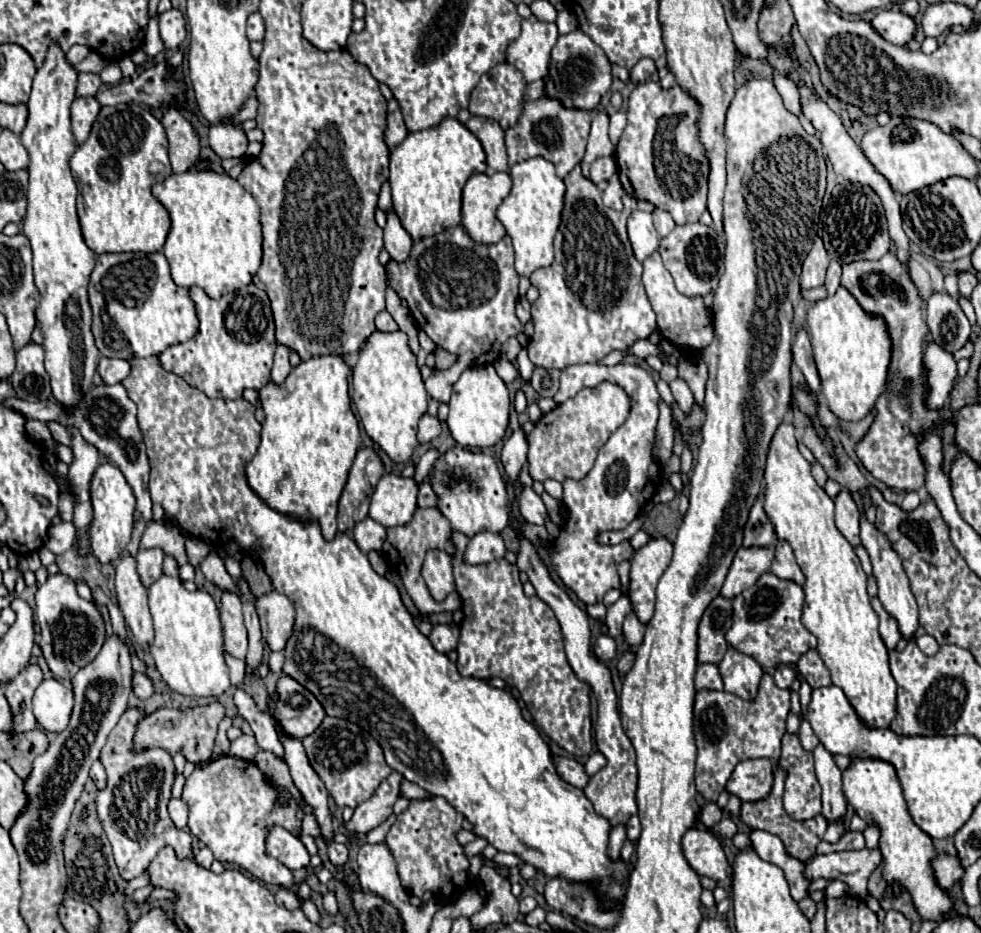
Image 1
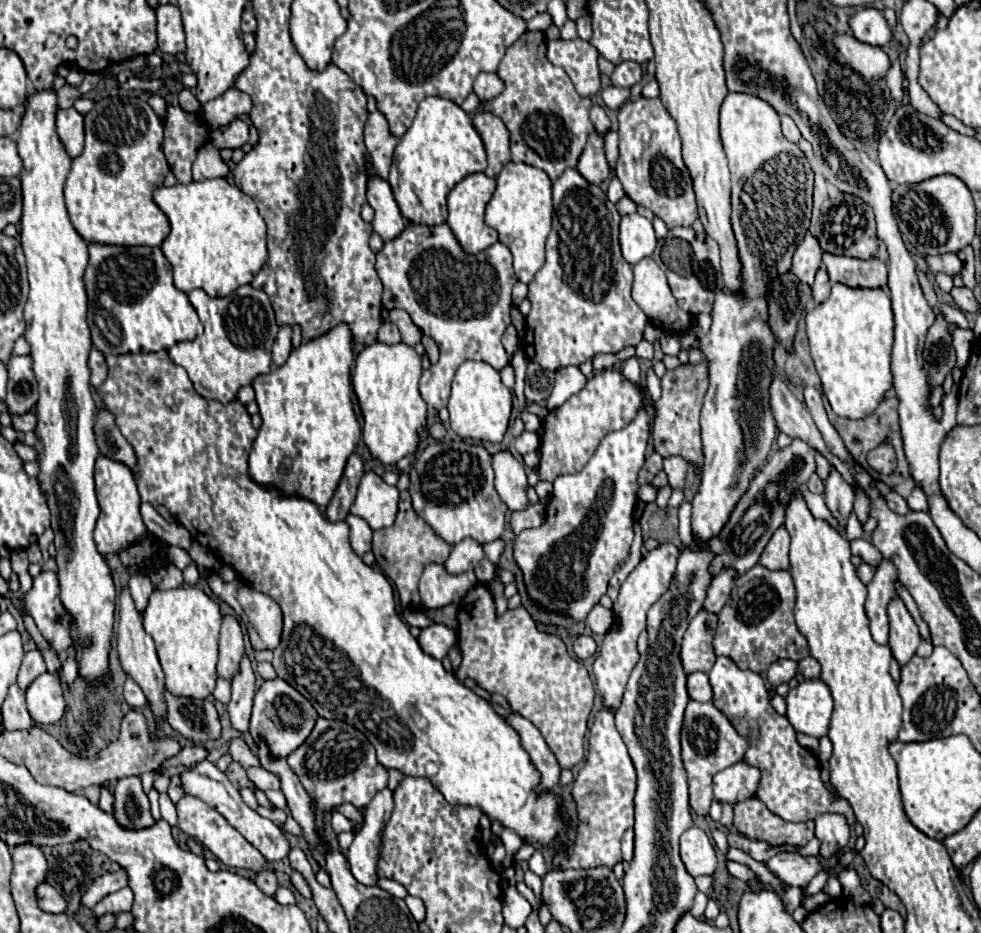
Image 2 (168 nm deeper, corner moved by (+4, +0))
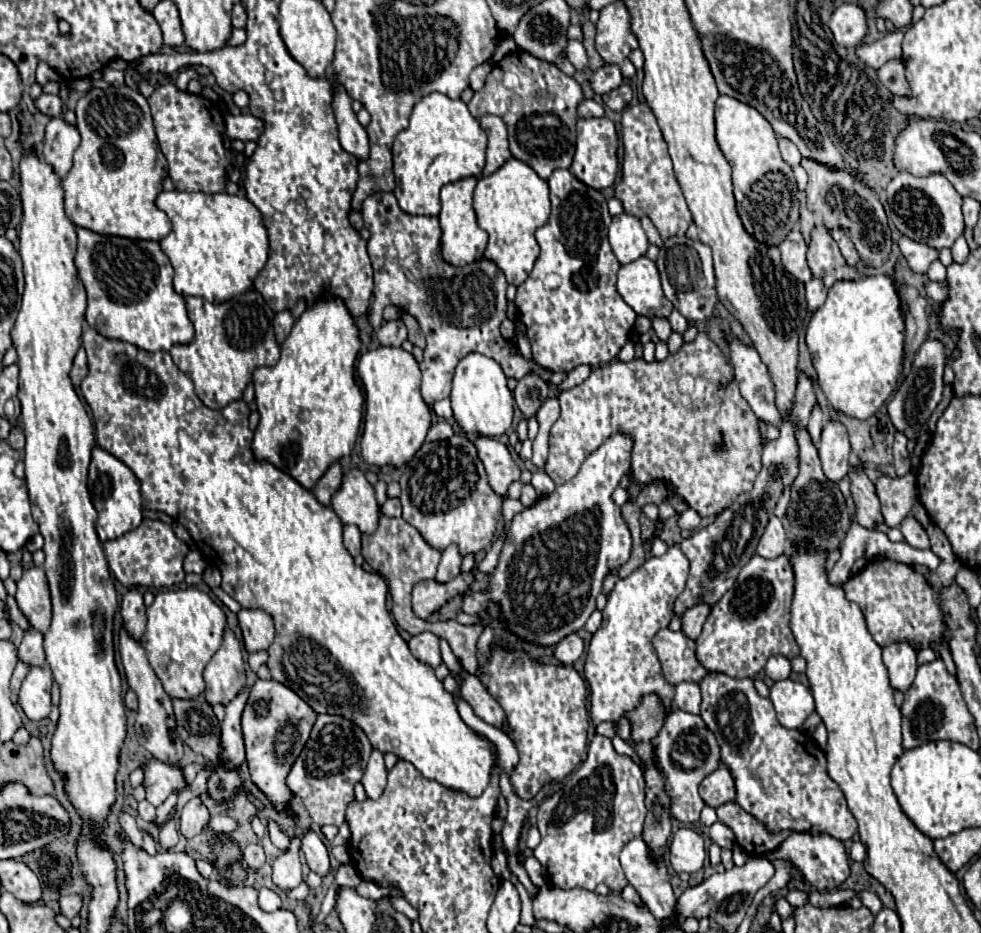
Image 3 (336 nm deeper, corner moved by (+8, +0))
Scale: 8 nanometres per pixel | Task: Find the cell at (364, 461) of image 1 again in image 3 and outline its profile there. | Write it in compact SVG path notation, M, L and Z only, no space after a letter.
M335 462L329 466L325 476L315 484L313 494L323 506L329 506L333 494L341 488L341 484L343 484L343 466L339 462Z

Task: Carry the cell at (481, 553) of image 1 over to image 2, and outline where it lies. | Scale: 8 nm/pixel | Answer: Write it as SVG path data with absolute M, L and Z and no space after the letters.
M465 538L451 548L449 558L445 560L445 570L449 574L463 574L463 572L475 568L483 558L485 558L483 546L479 542L475 542L473 538Z

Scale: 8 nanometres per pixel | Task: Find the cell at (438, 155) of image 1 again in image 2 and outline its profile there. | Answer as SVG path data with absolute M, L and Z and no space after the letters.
M427 96L417 108L417 116L409 130L395 146L389 184L401 214L415 224L443 224L447 220L447 194L465 176L485 172L485 146L475 130L471 116L455 102Z

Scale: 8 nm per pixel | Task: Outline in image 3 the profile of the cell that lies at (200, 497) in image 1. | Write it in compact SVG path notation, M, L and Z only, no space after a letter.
M85 328L83 330L83 348L87 350L87 360L89 360L89 374L81 384L81 394L85 396L87 404L93 410L93 420L95 420L95 436L101 448L105 448L107 452L111 452L115 458L123 460L133 474L137 476L139 484L141 484L141 496L143 496L143 506L149 510L161 510L165 514L175 514L177 522L183 524L191 538L195 540L195 546L199 552L209 552L213 562L217 564L217 568L223 572L223 582L221 588L235 598L243 608L261 608L267 610L273 620L275 620L275 640L269 648L269 670L271 676L285 684L287 688L291 688L299 698L303 698L317 714L337 714L343 716L347 720L351 720L353 724L357 724L369 738L371 746L375 750L379 750L381 754L395 754L399 760L411 762L425 778L435 780L439 784L443 784L449 790L457 790L463 792L471 798L479 796L487 784L491 782L491 772L495 766L495 752L489 744L489 740L485 740L479 732L475 732L473 728L469 728L463 718L459 716L457 704L453 694L449 694L443 688L443 682L435 676L435 670L429 664L419 662L407 642L399 636L397 626L385 606L387 600L387 584L385 580L375 574L375 572L365 572L363 568L359 568L351 554L343 548L343 524L339 520L339 516L333 512L333 508L323 506L315 500L313 492L305 490L299 482L295 482L289 474L277 470L273 464L269 462L257 462L253 458L251 452L251 440L253 440L253 432L249 430L249 406L243 400L235 400L231 404L227 404L221 410L211 410L207 408L197 394L193 392L193 384L191 378L187 374L183 374L171 360L169 352L147 352L147 350L139 350L133 344L127 342L117 342L117 340L105 340L103 336L99 336L95 330Z

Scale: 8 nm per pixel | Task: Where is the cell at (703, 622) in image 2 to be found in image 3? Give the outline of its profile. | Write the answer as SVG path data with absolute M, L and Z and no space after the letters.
M659 630L653 638L653 648L663 666L665 680L673 686L683 680L699 682L707 674L705 666L695 656L695 640L687 638L681 630Z

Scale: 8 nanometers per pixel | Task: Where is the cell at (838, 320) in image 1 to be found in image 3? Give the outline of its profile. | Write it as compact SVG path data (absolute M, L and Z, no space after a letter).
M873 274L859 280L835 282L829 288L825 304L813 312L807 326L805 342L819 376L819 386L833 410L843 412L845 416L867 420L875 412L879 412L879 408L895 390L897 376L901 372L901 356L905 342L905 322L899 304L901 300L897 296L893 280L883 274Z

